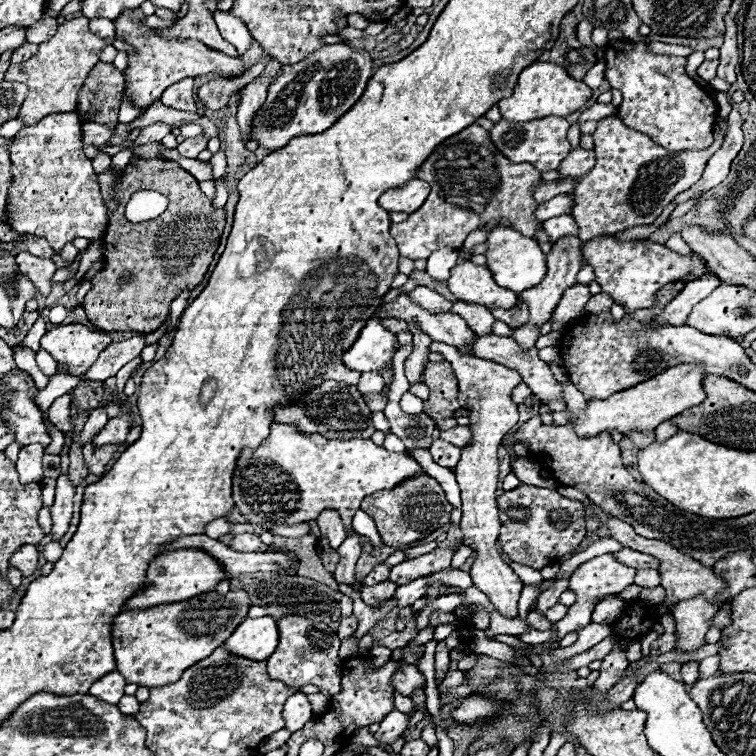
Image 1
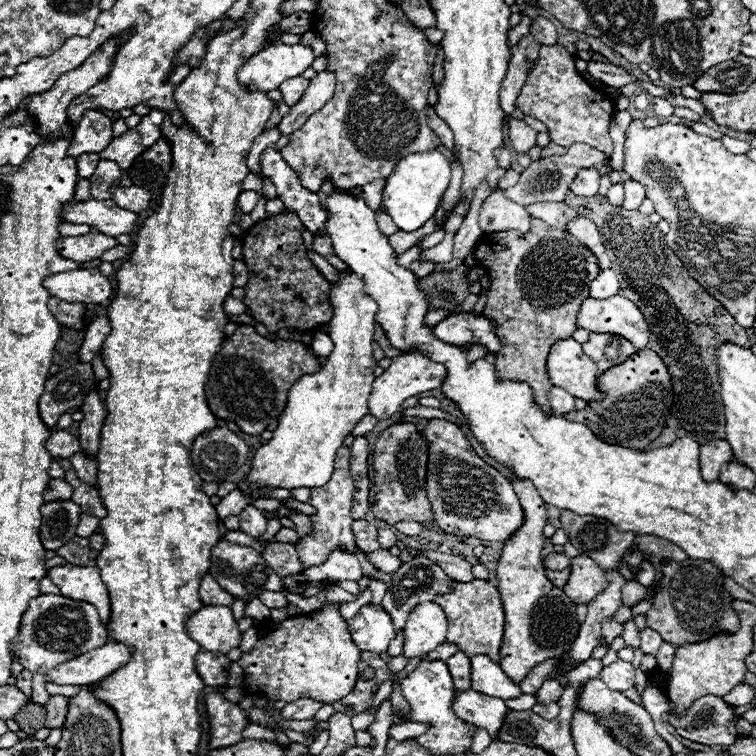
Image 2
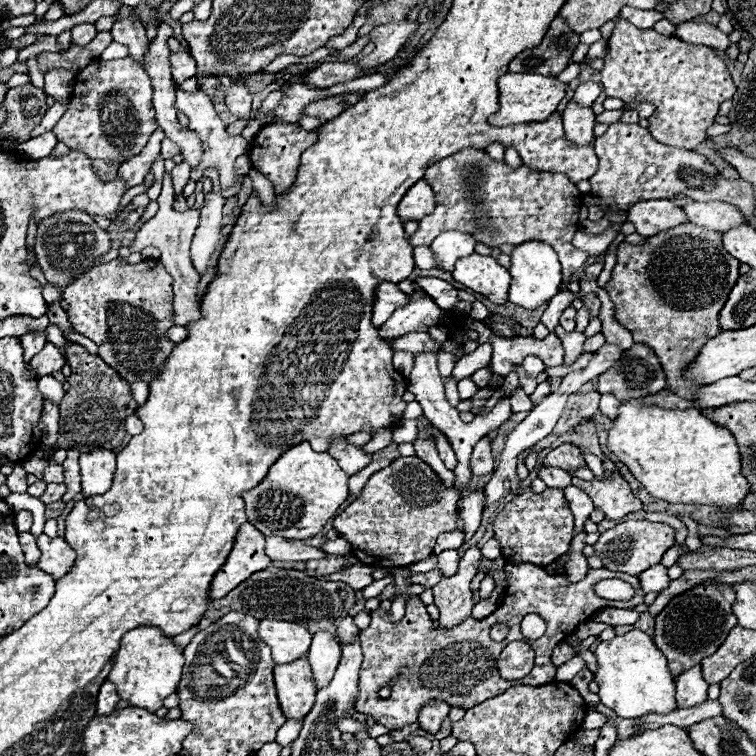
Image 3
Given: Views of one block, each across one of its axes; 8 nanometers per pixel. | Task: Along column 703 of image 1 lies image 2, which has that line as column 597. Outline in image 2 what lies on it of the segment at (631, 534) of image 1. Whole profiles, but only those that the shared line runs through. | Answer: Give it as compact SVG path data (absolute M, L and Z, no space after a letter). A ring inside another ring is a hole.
M580 554L572 558L570 578L562 590L574 604L590 604L606 586L606 570L588 556Z

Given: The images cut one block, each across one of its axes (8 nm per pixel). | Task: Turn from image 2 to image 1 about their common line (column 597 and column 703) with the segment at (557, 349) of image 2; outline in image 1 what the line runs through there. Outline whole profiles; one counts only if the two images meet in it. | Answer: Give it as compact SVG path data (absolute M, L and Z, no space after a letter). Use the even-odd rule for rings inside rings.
M678 364L668 368L666 372L650 378L648 382L642 382L634 388L622 390L622 392L614 392L608 400L588 400L588 406L584 410L584 414L580 416L570 416L570 412L552 412L554 416L554 424L562 426L568 422L574 422L576 426L576 434L578 436L594 436L598 432L610 432L610 430L620 430L622 434L630 432L630 430L638 430L638 432L650 432L654 430L658 424L662 424L668 418L674 418L676 414L680 414L686 408L692 408L696 404L700 404L706 398L706 392L702 388L704 382L704 366L698 364Z

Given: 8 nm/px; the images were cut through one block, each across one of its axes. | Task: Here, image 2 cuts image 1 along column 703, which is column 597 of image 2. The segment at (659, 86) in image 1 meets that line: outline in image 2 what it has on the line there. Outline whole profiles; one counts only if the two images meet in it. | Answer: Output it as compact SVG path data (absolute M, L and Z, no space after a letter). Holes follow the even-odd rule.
M540 46L538 60L528 72L528 80L520 98L516 100L524 114L534 116L548 128L550 142L558 146L572 146L574 142L586 142L600 152L612 154L614 144L610 140L610 120L614 116L614 100L608 94L592 88L576 70L574 54L568 54L564 46Z

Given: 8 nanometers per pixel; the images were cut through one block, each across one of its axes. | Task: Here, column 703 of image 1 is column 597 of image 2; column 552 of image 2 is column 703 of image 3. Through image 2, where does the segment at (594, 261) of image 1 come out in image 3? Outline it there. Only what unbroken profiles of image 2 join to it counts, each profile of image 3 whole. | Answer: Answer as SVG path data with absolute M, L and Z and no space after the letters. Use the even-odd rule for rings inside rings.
M694 224L660 232L642 246L620 244L618 262L604 290L614 302L618 324L632 332L636 344L644 344L658 354L670 392L692 400L692 392L702 388L684 380L682 370L696 358L704 340L720 332L718 312L740 276L738 266L740 262L724 250L720 232L708 232Z

